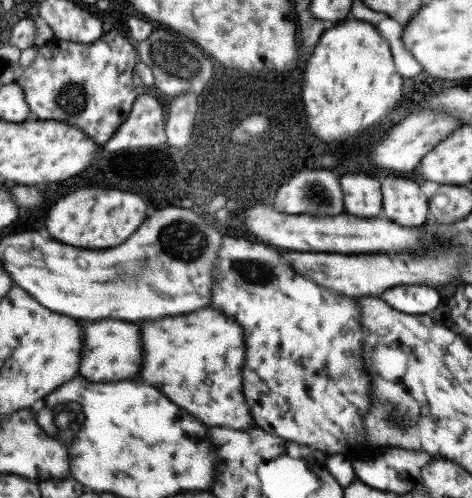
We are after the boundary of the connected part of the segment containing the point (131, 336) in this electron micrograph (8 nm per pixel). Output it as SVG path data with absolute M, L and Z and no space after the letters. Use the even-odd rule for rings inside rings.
M99 320L89 324L89 348L85 348L85 364L81 364L81 374L95 382L117 382L133 380L143 368L143 336L137 324L121 320Z

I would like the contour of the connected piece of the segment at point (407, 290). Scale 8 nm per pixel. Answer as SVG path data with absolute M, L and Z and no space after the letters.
M393 285L379 297L387 306L405 314L424 314L433 310L442 300L438 288L425 285Z

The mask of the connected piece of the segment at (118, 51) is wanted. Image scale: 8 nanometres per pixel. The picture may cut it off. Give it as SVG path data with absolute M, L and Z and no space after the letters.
M113 28L92 43L47 42L17 83L25 91L34 118L67 122L104 146L131 114L137 98L133 75L140 61L138 47Z

